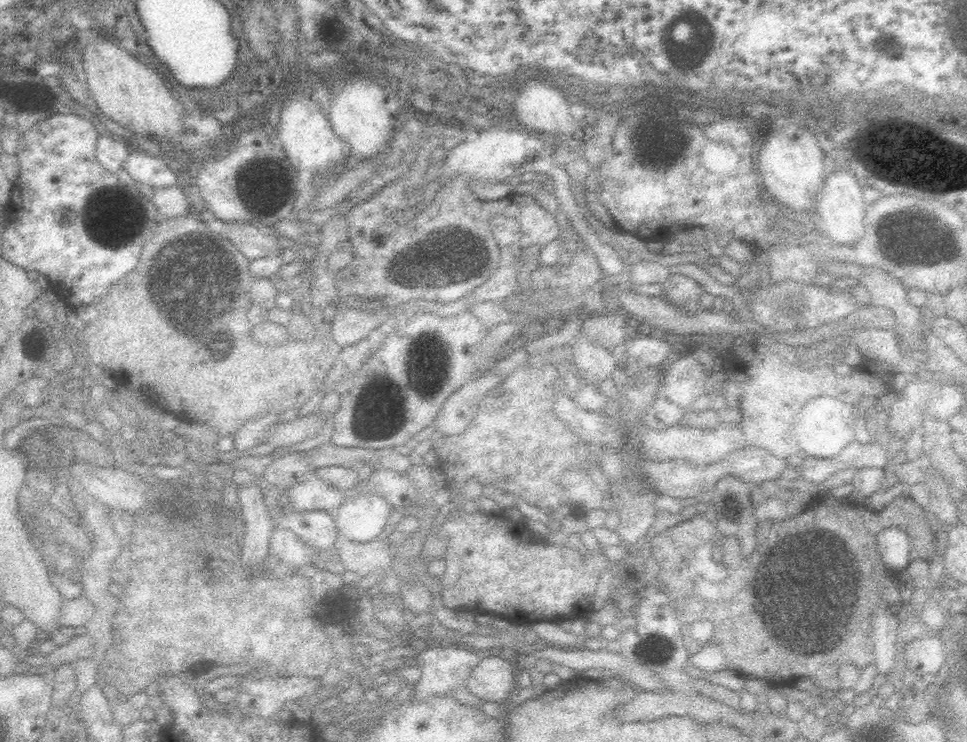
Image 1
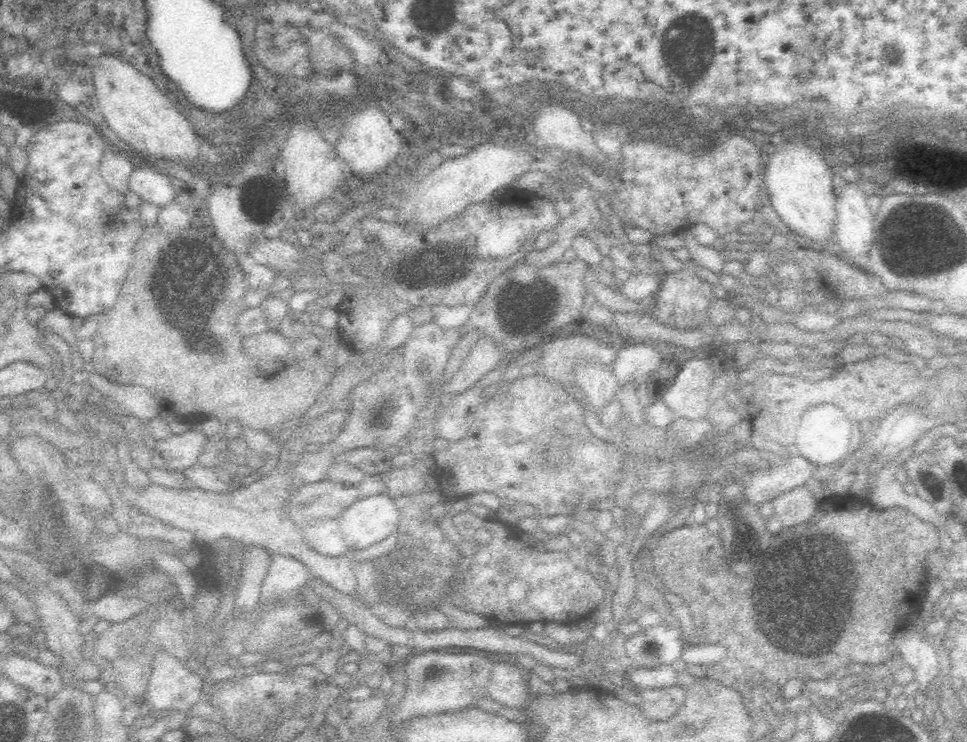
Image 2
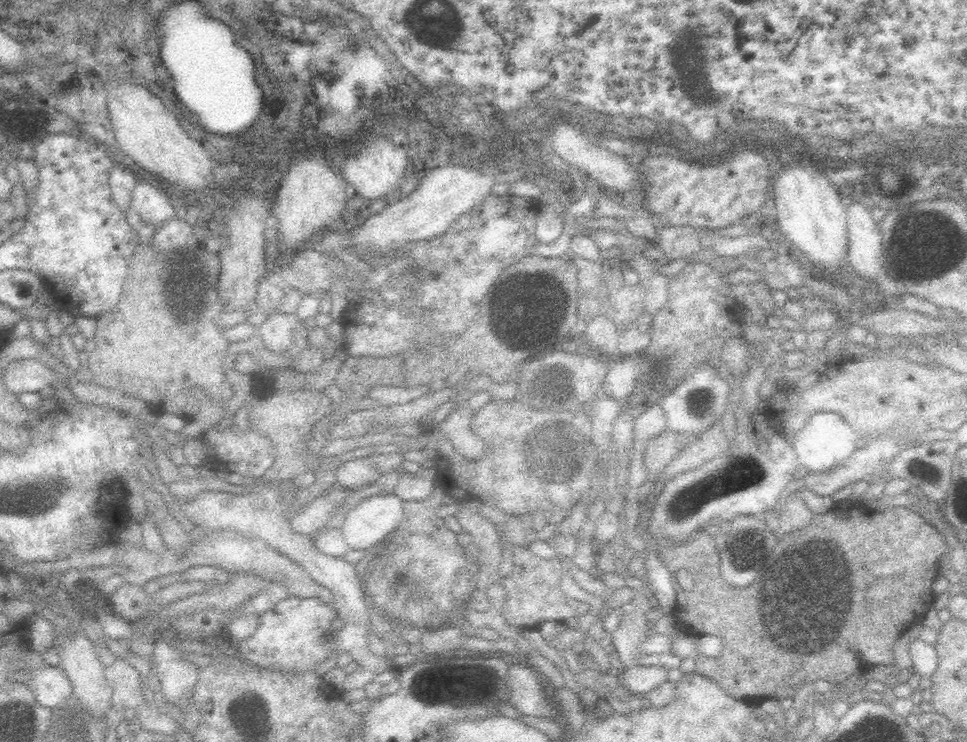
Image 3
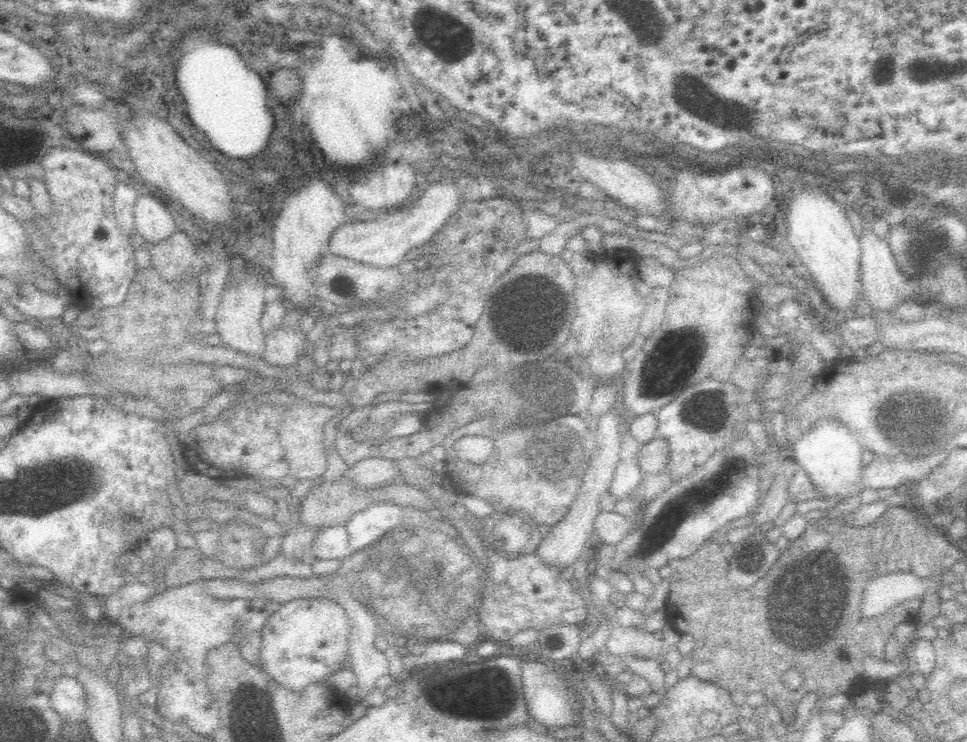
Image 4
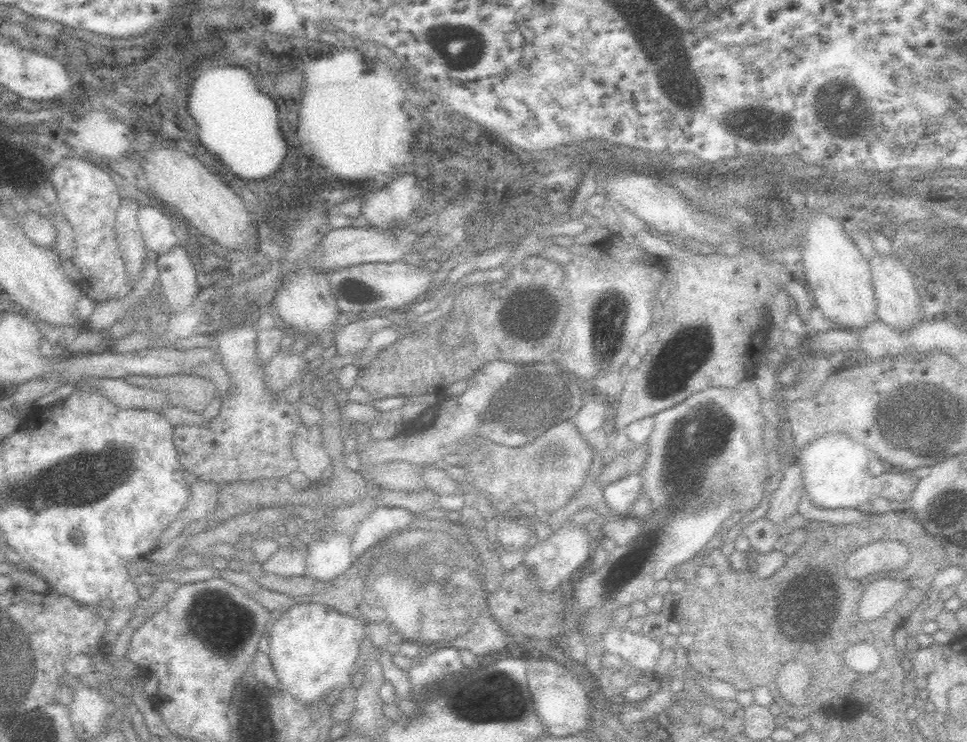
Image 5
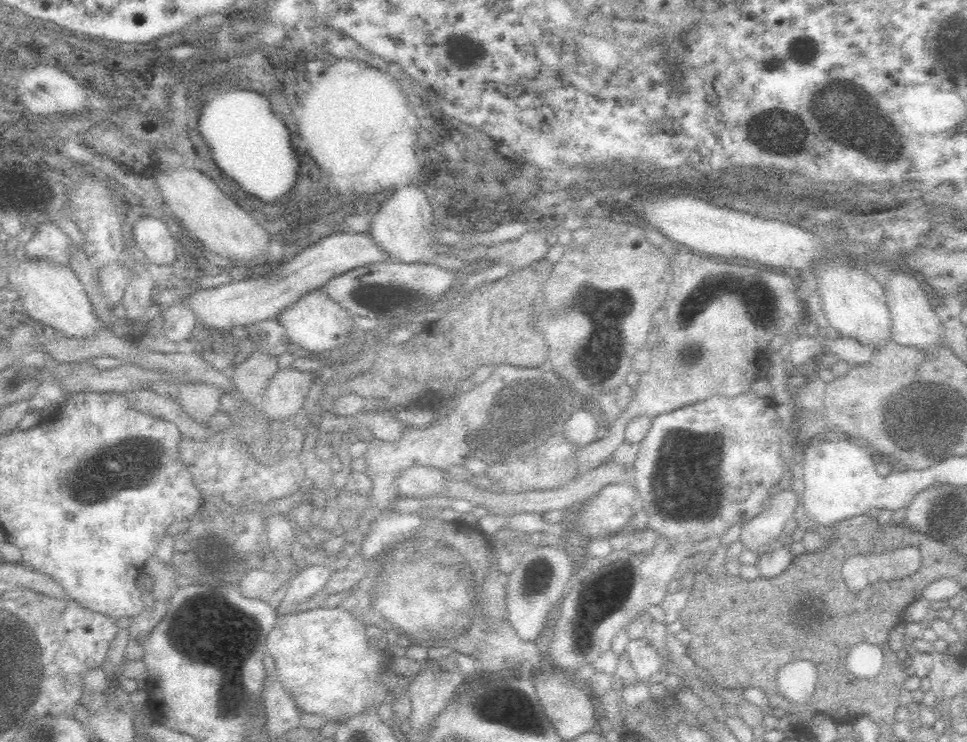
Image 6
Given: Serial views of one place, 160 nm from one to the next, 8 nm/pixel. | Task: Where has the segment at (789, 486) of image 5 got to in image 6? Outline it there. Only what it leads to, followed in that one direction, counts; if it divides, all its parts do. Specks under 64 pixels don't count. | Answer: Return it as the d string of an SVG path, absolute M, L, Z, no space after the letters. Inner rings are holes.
M792 490L776 494L764 512L760 512L756 518L748 520L742 526L740 540L746 544L746 548L762 554L764 550L768 550L770 542L774 542L784 532L784 524L794 514L794 510L796 496Z

